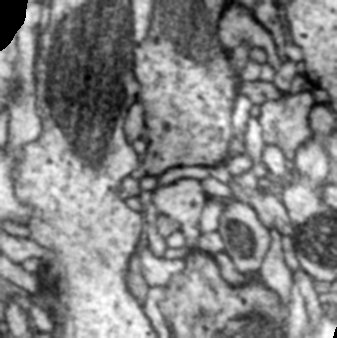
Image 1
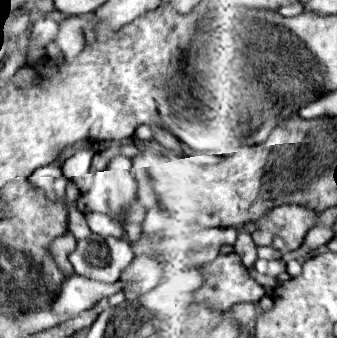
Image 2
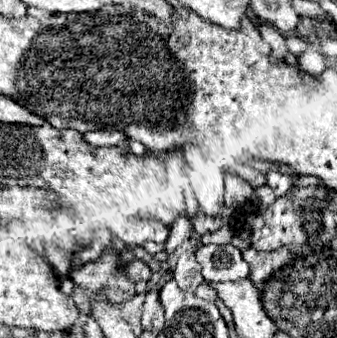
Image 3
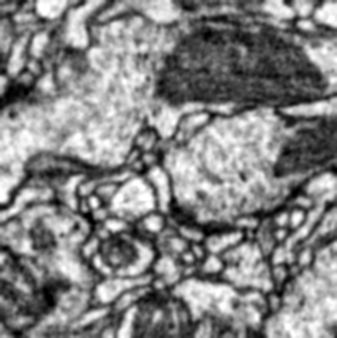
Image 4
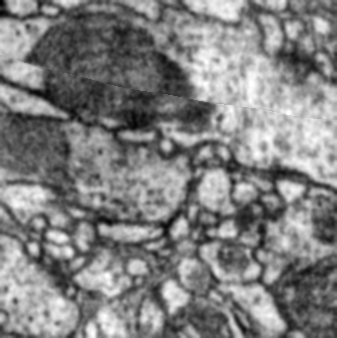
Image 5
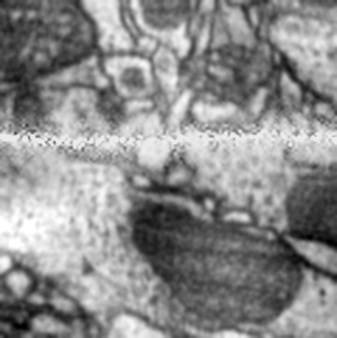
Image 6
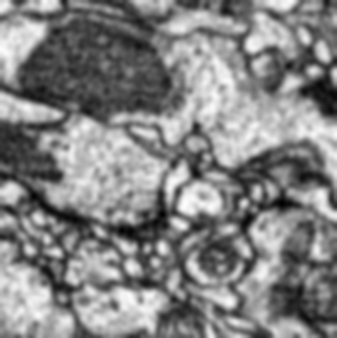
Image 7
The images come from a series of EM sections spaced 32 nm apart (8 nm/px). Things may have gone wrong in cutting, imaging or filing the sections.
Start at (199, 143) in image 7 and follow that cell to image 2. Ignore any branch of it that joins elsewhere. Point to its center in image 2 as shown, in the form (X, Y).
(166, 140)

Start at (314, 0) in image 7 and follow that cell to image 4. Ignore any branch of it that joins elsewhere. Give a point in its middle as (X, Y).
(25, 15)

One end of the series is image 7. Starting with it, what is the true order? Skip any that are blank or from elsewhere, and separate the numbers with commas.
7, 4, 1, 2, 5, 3, 6

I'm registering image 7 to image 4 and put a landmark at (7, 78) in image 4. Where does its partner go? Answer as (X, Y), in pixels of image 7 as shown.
(331, 68)

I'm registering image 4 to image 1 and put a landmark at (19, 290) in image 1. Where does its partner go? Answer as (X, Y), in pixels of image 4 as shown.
(5, 60)

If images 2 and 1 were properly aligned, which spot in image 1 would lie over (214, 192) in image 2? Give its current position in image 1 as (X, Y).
(186, 110)

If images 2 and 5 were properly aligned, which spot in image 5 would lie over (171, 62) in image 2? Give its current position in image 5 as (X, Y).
(176, 70)

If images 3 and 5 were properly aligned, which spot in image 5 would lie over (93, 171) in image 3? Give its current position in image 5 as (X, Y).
(115, 171)

